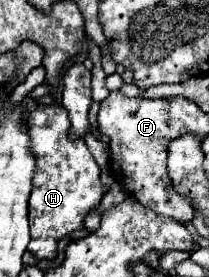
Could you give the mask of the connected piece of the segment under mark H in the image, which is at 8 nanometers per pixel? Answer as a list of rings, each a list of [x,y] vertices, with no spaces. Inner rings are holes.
[[[39,105],[29,112],[29,138],[31,154],[37,162],[33,174],[33,188],[29,196],[29,224],[31,242],[27,250],[37,260],[53,260],[58,254],[58,242],[69,232],[85,228],[83,220],[87,212],[97,206],[103,198],[99,182],[99,166],[91,156],[87,144],[79,140],[69,140],[69,116],[62,106]]]

